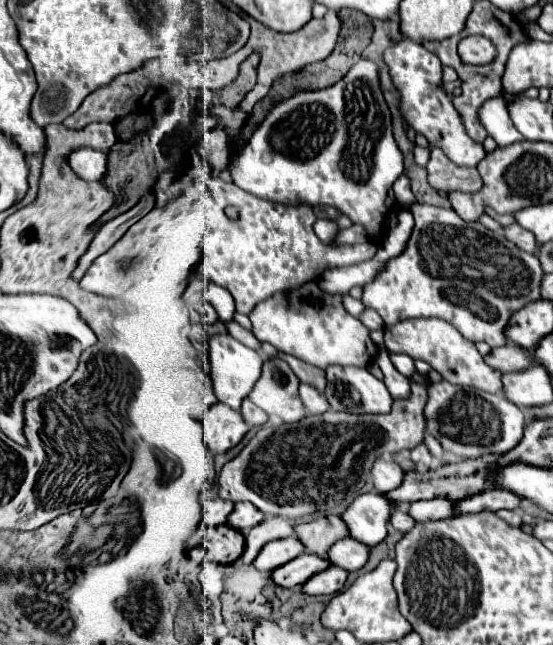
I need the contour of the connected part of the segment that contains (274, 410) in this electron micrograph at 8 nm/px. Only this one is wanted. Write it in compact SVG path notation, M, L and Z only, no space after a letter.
M265 357L261 377L249 393L249 399L267 415L277 415L285 423L295 423L305 417L305 409L297 395L299 379L289 377L289 369L283 359Z

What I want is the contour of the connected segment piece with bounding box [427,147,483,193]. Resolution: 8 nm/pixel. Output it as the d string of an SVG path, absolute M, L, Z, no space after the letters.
M431 149L431 159L427 163L427 179L435 191L461 191L461 193L477 193L483 185L477 171L469 171L467 167L447 165L447 155L439 149Z

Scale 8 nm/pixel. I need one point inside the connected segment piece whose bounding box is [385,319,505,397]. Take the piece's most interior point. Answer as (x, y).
(434, 341)

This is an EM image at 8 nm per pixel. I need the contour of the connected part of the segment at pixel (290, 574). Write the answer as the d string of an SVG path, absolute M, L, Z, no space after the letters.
M303 553L297 559L285 563L281 569L273 571L273 581L283 587L297 587L307 583L315 573L331 567L329 559L323 559L315 553Z

